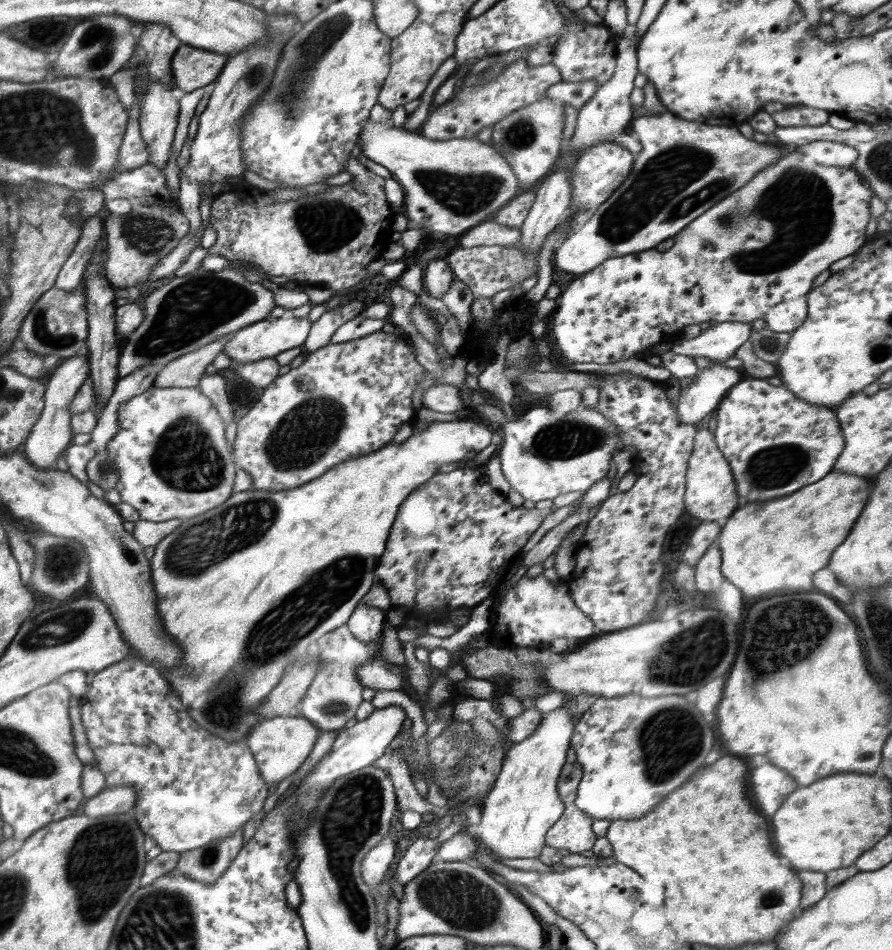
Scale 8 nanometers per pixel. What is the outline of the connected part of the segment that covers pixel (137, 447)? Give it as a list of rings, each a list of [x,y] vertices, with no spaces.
[[[152,386],[122,403],[119,424],[121,431],[108,444],[110,460],[117,465],[121,474],[115,490],[120,493],[122,502],[127,502],[138,511],[140,519],[162,522],[174,518],[192,518],[220,506],[232,496],[237,471],[232,448],[228,447],[225,426],[218,410],[199,387]]]

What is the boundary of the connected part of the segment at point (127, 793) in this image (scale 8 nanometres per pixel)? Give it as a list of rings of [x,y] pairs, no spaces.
[[[130,786],[104,788],[102,792],[86,801],[82,812],[92,817],[122,814],[134,810],[136,797],[138,797],[136,788],[130,788]]]

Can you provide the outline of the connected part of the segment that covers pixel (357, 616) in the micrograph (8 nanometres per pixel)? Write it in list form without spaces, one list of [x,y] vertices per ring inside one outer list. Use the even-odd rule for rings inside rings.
[[[364,603],[356,606],[346,626],[354,637],[364,642],[378,641],[383,635],[385,619],[382,609]]]

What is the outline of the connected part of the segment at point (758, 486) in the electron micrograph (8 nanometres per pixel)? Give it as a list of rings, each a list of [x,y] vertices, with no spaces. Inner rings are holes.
[[[753,377],[742,380],[730,388],[717,407],[715,442],[733,471],[738,508],[756,500],[772,500],[814,484],[830,474],[836,459],[844,449],[844,436],[834,409],[812,405],[798,398],[789,388],[772,386],[763,379]]]

